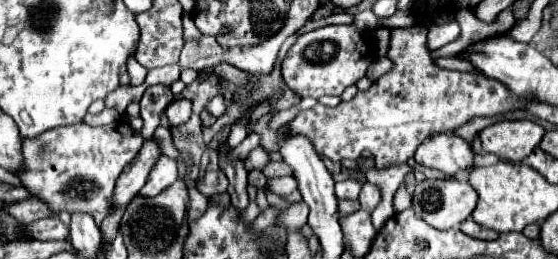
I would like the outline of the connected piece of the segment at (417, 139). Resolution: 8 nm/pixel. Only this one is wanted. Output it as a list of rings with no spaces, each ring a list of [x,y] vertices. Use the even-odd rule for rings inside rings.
[[[423,25],[393,29],[387,51],[387,57],[393,61],[389,73],[347,103],[339,103],[337,107],[317,103],[313,109],[299,111],[287,125],[287,131],[307,135],[319,155],[337,163],[341,159],[357,159],[363,151],[371,151],[377,169],[381,169],[393,163],[405,163],[429,135],[453,131],[473,117],[507,113],[527,103],[525,97],[513,95],[499,81],[437,67],[429,49],[425,49],[425,37],[427,29]]]

